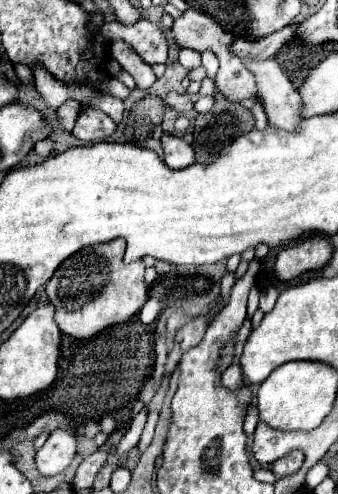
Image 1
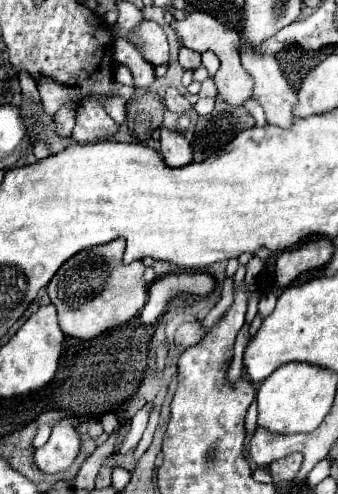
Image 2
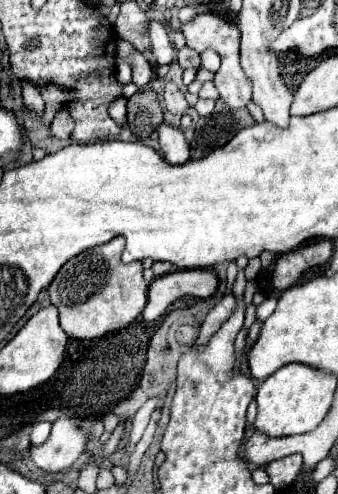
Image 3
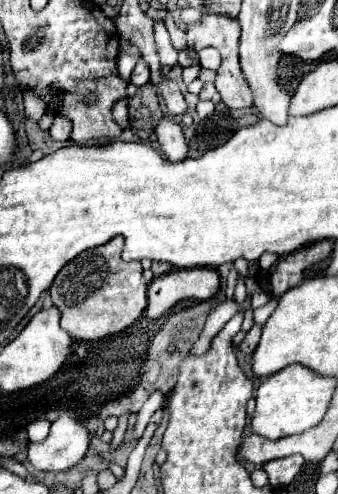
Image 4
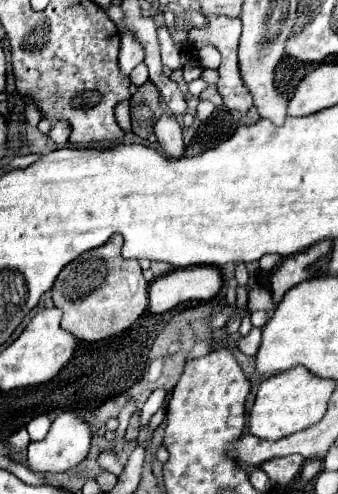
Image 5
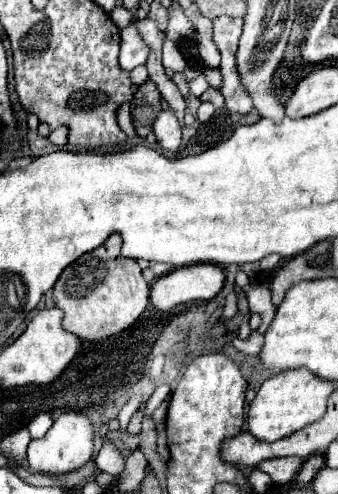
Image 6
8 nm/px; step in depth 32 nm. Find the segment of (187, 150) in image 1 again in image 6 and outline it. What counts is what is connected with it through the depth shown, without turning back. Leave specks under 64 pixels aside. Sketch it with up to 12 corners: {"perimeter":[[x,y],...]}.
{"perimeter":[[172,110],[152,126],[160,148],[178,152],[182,136]]}

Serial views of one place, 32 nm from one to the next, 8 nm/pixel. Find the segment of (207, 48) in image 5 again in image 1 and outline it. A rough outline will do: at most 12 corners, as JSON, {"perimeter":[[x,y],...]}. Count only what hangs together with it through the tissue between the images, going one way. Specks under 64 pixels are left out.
{"perimeter":[[210,50],[202,52],[201,64],[214,80],[219,60]]}

